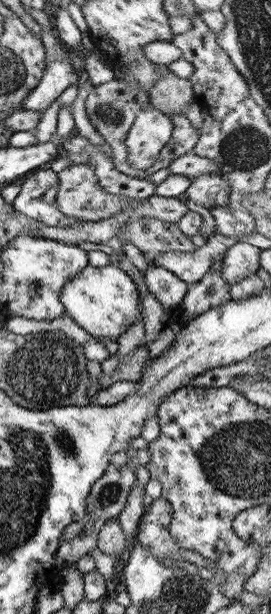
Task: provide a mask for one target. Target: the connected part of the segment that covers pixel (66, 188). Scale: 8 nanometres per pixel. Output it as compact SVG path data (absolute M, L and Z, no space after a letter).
M74 164L57 172L58 189L56 194L57 208L70 219L97 221L113 216L122 210L123 196L106 193L99 185L94 168L89 164Z

